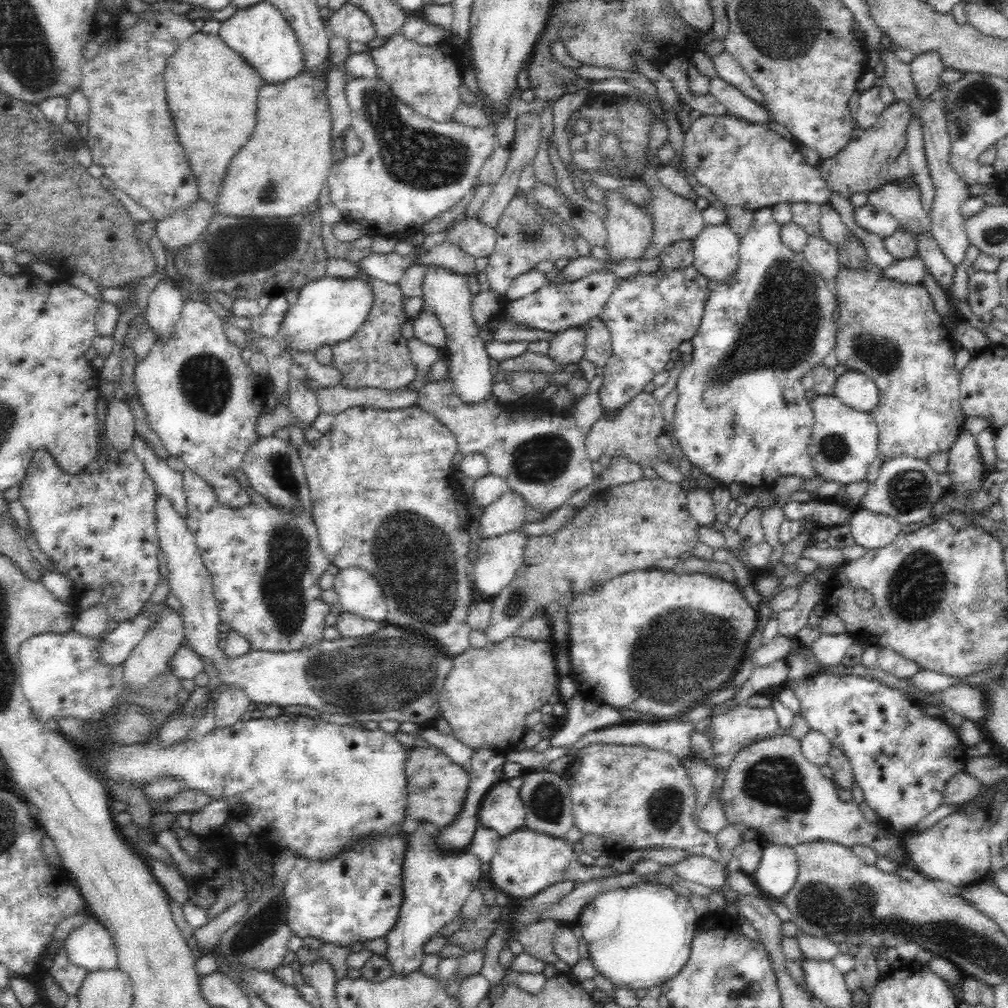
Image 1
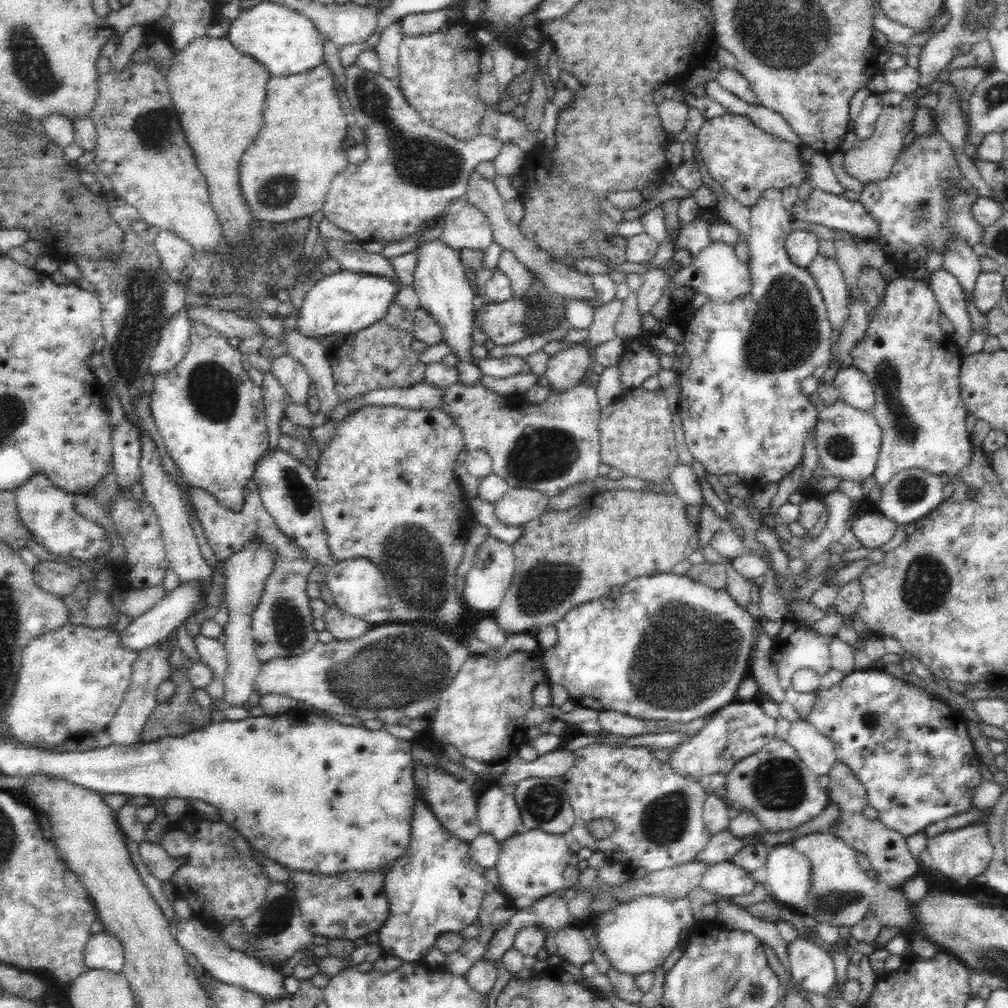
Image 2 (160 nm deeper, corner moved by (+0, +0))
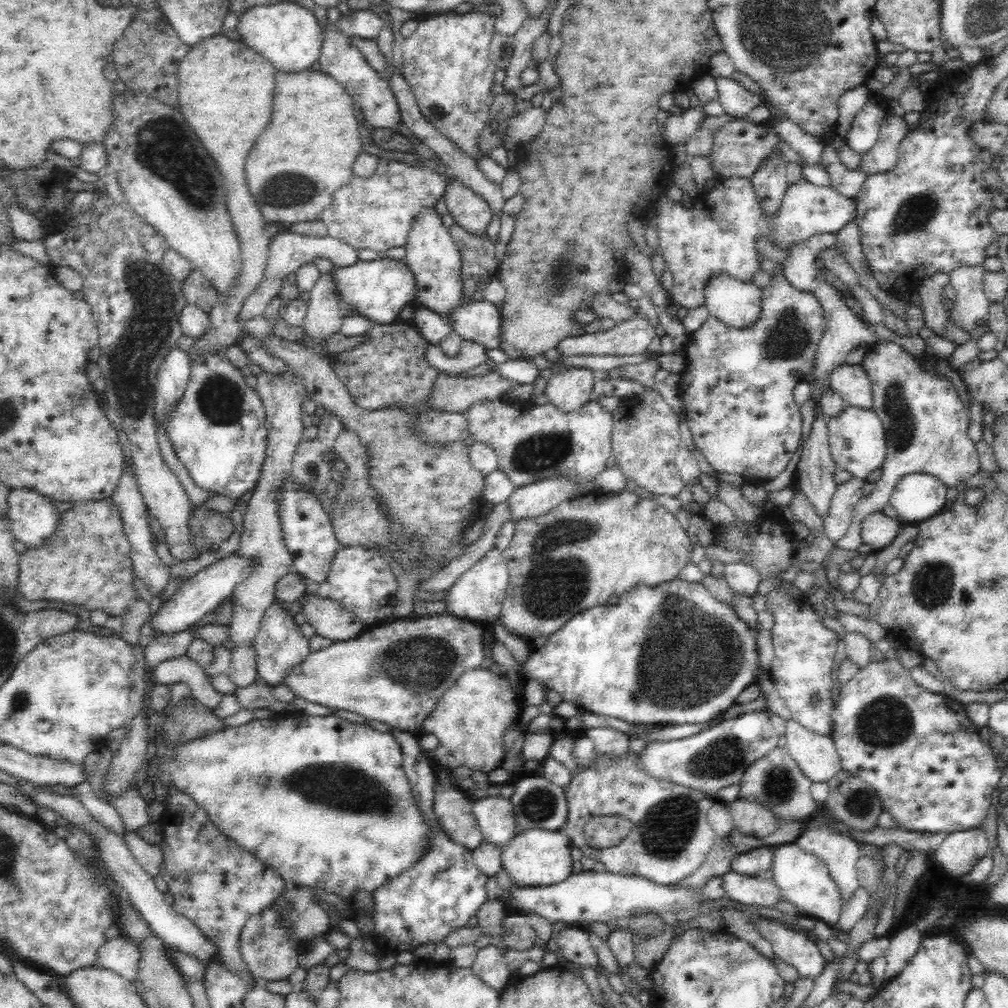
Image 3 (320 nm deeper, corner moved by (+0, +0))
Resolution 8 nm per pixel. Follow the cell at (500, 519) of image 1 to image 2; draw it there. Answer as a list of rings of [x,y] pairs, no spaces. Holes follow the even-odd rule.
[[[510,488],[501,500],[492,504],[500,521],[509,525],[524,525],[540,516],[548,506],[549,497],[528,488]]]

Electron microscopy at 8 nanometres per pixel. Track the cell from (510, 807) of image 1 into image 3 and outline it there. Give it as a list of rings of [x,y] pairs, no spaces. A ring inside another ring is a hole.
[[[487,796],[474,800],[473,813],[483,841],[500,848],[509,844],[519,829],[510,798]]]

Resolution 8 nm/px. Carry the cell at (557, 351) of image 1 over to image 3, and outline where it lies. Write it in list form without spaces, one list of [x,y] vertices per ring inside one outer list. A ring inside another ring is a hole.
[[[569,367],[556,372],[546,382],[545,395],[562,412],[574,412],[590,402],[593,386],[592,369]]]

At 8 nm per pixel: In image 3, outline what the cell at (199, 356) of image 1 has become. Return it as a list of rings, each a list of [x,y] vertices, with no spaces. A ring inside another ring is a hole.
[[[211,351],[190,362],[190,376],[184,394],[178,404],[166,416],[166,432],[180,462],[186,467],[190,478],[205,491],[237,500],[256,486],[261,466],[266,458],[267,428],[265,408],[258,391],[245,381],[237,367],[234,367],[226,352]]]

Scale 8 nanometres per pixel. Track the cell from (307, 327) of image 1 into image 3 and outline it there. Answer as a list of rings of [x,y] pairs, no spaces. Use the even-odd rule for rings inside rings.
[[[385,255],[382,260],[359,261],[350,266],[338,267],[335,272],[335,286],[337,294],[342,299],[344,316],[350,311],[356,311],[376,324],[390,324],[390,322],[399,319],[400,310],[417,298],[417,283],[408,264],[404,260],[390,260]]]

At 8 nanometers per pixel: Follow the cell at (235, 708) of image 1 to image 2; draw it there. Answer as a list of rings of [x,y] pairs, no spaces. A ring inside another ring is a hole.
[[[250,541],[245,547],[238,552],[230,555],[222,562],[224,566],[225,582],[225,601],[228,603],[228,622],[224,627],[223,634],[226,641],[223,644],[227,654],[227,669],[224,675],[224,696],[223,702],[228,706],[236,706],[244,708],[244,704],[248,702],[250,695],[255,690],[254,680],[260,672],[261,661],[258,660],[254,652],[254,637],[252,637],[252,627],[250,627],[250,614],[256,608],[264,586],[266,586],[266,578],[272,574],[274,570],[274,553],[258,541]]]

